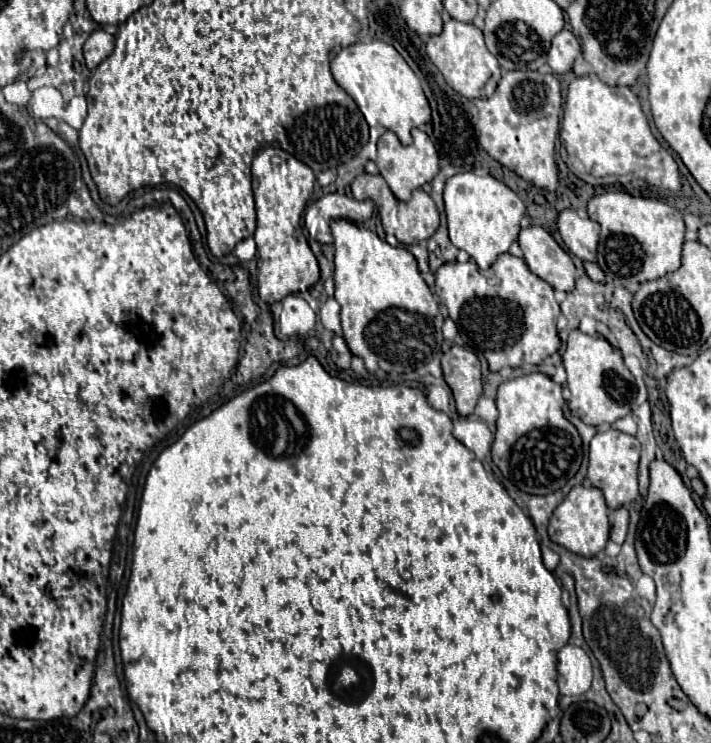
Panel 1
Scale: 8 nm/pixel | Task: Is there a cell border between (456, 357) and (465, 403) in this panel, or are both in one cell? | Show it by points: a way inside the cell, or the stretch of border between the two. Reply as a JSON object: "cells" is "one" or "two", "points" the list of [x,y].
{"cells":"one","points":[[468,380]]}

